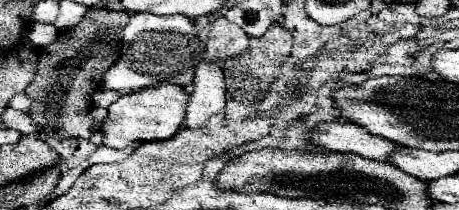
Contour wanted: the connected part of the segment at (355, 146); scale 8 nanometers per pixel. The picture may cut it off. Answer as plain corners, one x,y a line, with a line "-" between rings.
353,122
321,124
311,132
311,142
329,152
349,152
377,162
389,162
389,156
399,148
395,142
369,134

